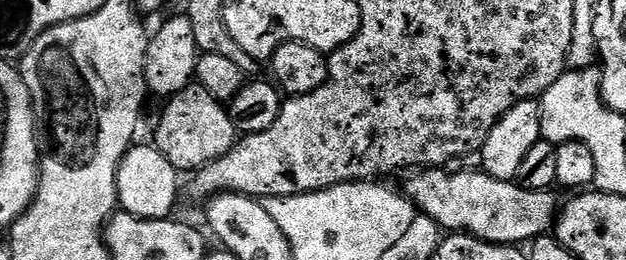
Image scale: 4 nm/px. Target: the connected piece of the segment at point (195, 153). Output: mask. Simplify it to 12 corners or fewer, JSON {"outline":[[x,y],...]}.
{"outline":[[197,83],[163,105],[152,144],[174,169],[203,169],[240,136]]}

